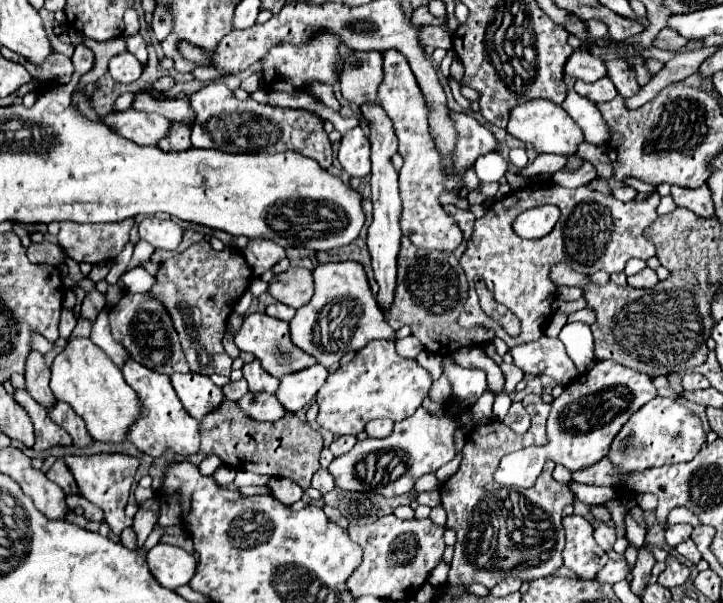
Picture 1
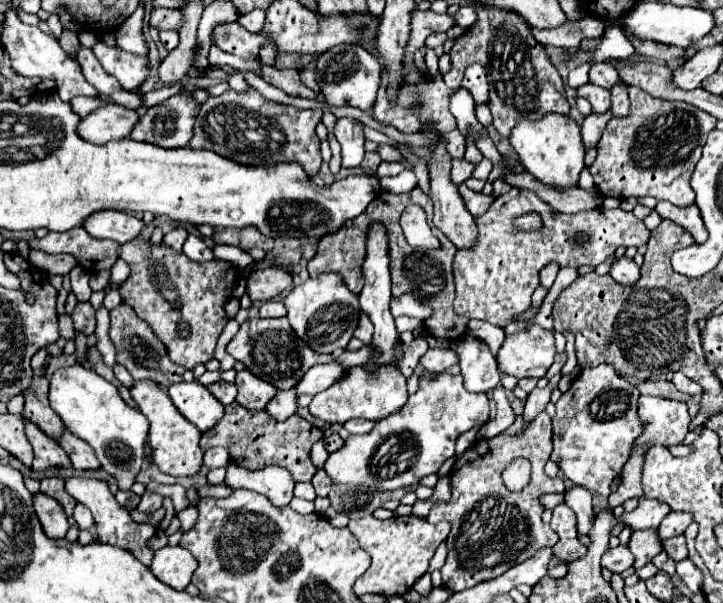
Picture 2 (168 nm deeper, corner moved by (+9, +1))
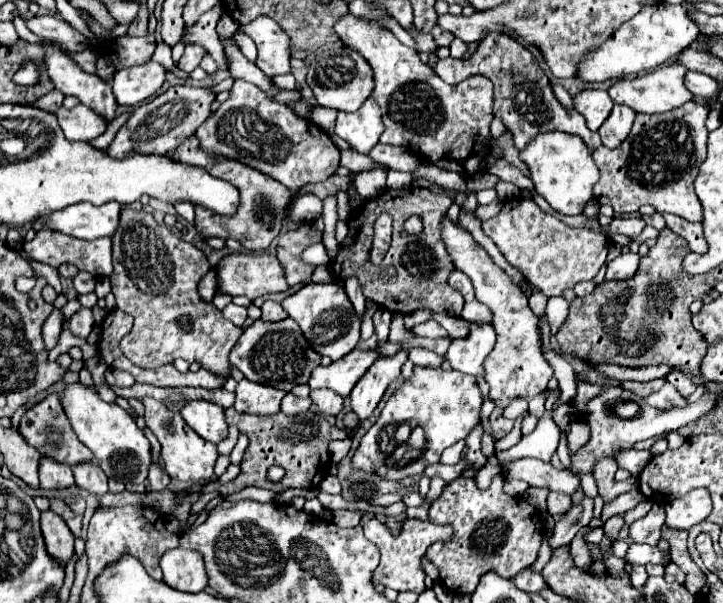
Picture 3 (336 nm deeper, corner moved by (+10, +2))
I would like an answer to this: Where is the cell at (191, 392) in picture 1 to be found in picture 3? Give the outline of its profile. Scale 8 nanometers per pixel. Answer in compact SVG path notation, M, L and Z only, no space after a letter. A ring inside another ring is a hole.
M191 400L181 410L183 420L205 440L219 444L227 438L227 422L223 408L217 404L207 404L205 400Z

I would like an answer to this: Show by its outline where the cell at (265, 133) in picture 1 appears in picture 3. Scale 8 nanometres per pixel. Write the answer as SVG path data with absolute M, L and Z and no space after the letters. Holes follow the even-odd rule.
M235 80L231 98L197 128L197 138L203 150L241 160L285 184L291 192L299 192L305 184L323 182L339 168L339 148L321 128L299 118L289 106L271 100L261 88L245 80Z

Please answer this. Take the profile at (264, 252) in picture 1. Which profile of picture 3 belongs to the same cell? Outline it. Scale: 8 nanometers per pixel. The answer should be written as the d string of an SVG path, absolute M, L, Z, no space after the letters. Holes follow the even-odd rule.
M191 136L189 140L185 140L181 144L181 148L175 150L173 154L175 162L181 164L189 164L189 166L199 166L203 170L207 170L209 174L213 174L215 178L227 180L229 184L233 184L239 190L239 208L233 216L221 216L209 208L201 208L195 206L195 228L201 236L217 236L217 238L235 238L237 242L243 244L243 248L253 250L253 252L263 252L269 248L271 240L279 234L283 222L285 222L285 214L289 208L289 202L293 198L291 190L283 184L279 184L277 180L265 176L263 172L245 166L237 160L227 160L223 156L211 156L209 152L205 152L199 144L197 136Z

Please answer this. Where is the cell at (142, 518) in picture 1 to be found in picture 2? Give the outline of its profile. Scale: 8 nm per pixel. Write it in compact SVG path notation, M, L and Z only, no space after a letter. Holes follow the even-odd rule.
M144 493L142 495L142 501L140 501L140 505L138 505L138 511L142 511L142 513L154 513L154 511L158 511L160 507L162 507L162 499L164 497L160 497L160 495L156 495L156 493Z

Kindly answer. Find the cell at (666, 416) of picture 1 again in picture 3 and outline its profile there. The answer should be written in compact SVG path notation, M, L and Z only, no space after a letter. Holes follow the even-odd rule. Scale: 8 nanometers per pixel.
M665 384L665 388L661 388L661 390L657 390L657 392L653 392L653 394L649 394L647 398L645 398L645 402L647 404L651 404L651 406L657 406L657 408L683 408L685 404L687 404L687 400L677 392L677 388L673 386L673 384Z

